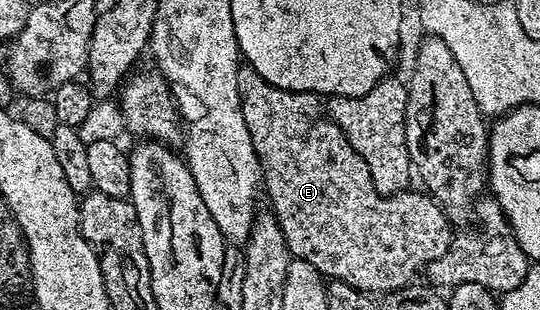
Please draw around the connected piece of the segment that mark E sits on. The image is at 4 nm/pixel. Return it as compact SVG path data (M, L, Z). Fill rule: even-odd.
M250 66L240 67L237 86L241 114L263 171L261 184L265 189L265 200L267 196L270 211L275 213L292 257L309 262L328 281L340 280L368 294L386 294L414 281L415 272L422 273L428 264L449 250L453 225L442 206L422 191L408 190L395 196L381 196L365 158L349 146L345 134L324 115L324 105L316 93L290 92L273 86Z

